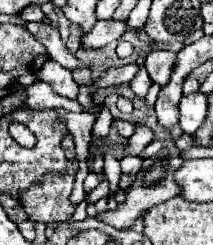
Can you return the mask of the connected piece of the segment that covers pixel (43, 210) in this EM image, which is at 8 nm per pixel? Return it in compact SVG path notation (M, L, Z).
M66 134L62 140L62 148L72 158L70 170L66 176L46 176L40 184L32 184L28 192L20 194L20 204L24 206L28 218L32 222L66 222L74 214L76 206L70 202L70 192L74 184L74 174L78 170L78 162L74 158L74 142L72 136Z

